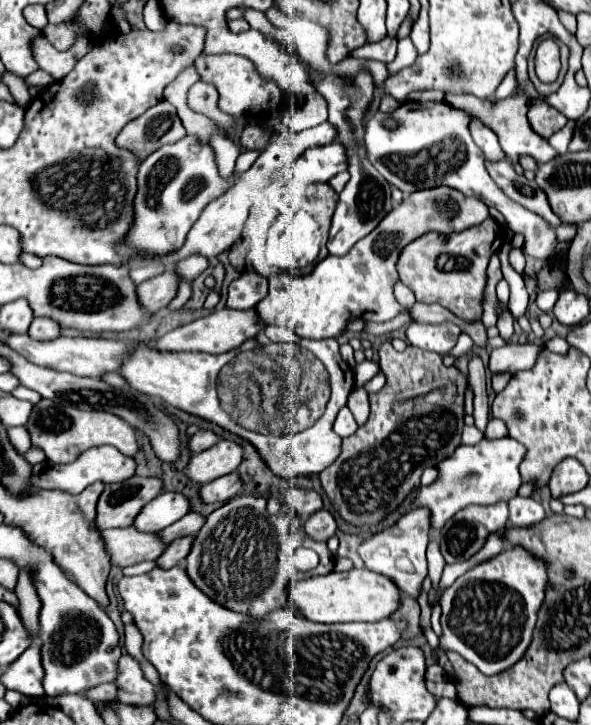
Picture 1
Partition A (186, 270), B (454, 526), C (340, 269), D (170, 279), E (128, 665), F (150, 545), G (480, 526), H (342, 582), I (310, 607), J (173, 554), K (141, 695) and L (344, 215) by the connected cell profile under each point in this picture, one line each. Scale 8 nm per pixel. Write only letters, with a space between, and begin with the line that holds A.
A
B G
C
D
E K
F
H I
J
L

